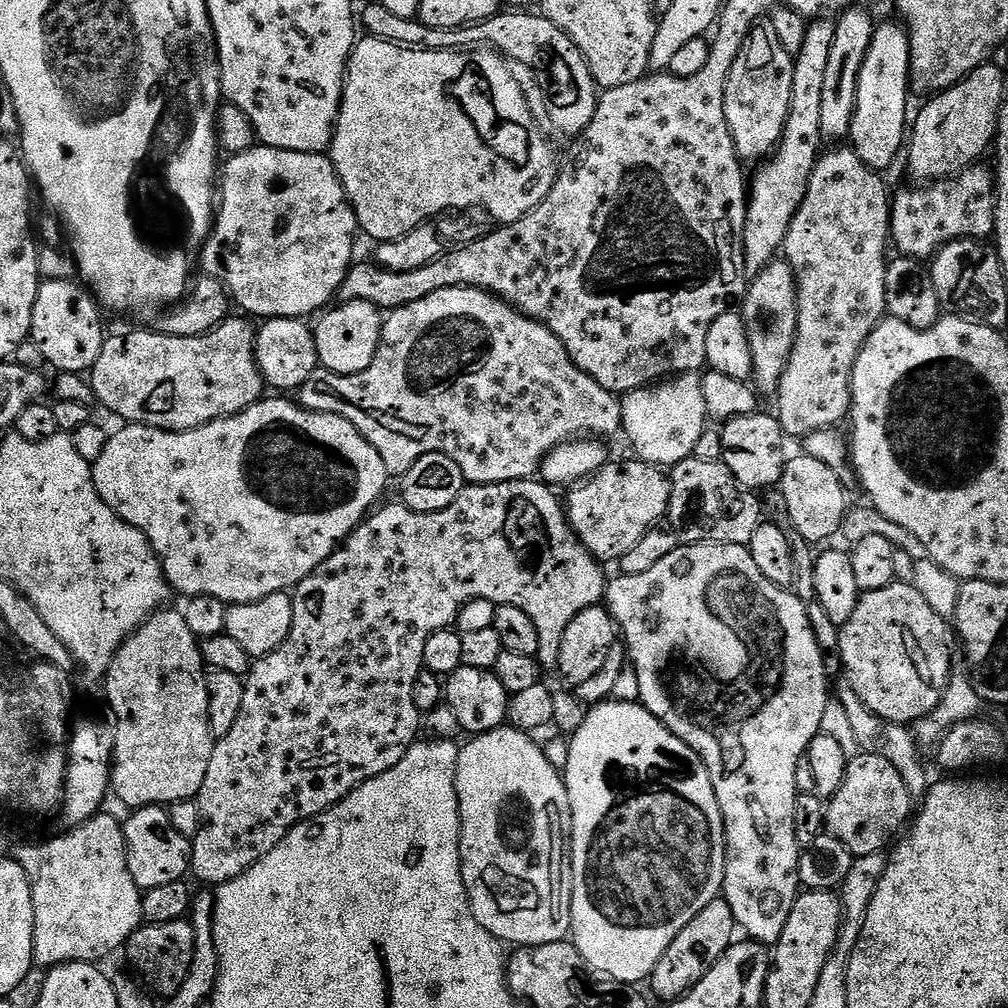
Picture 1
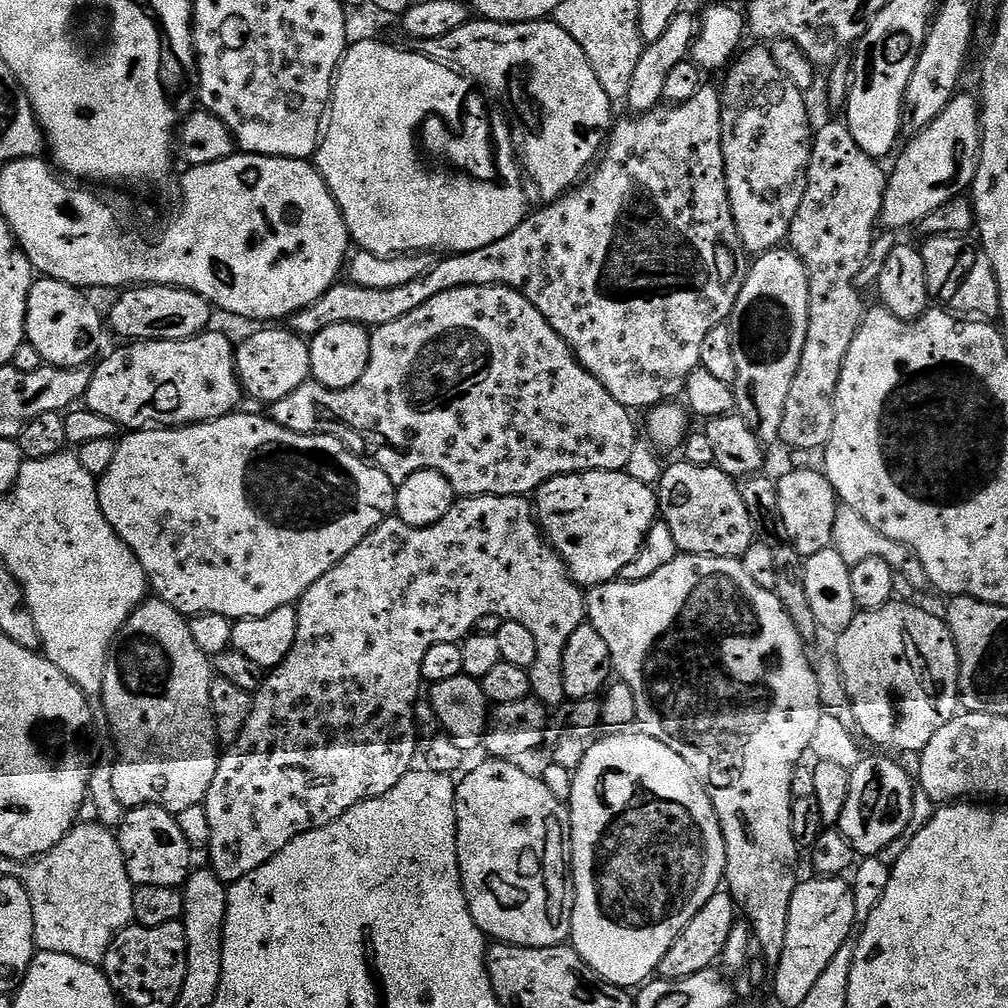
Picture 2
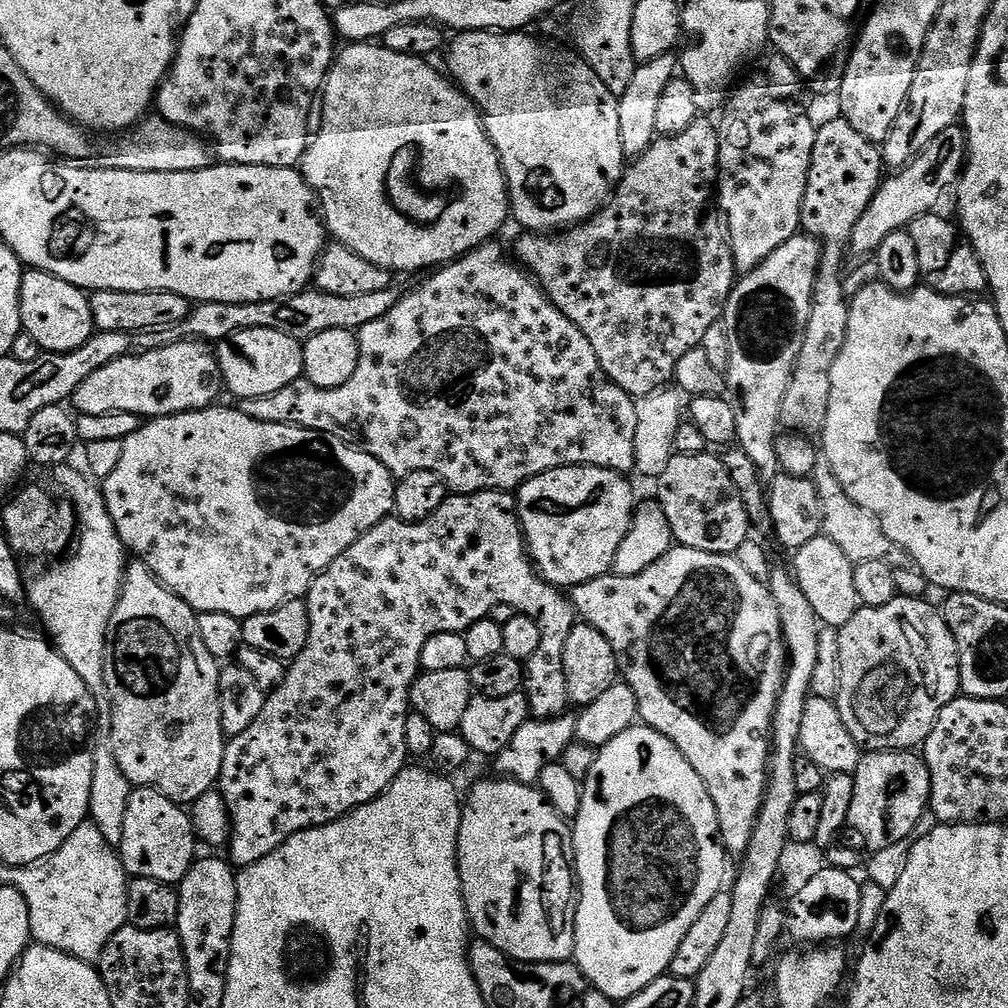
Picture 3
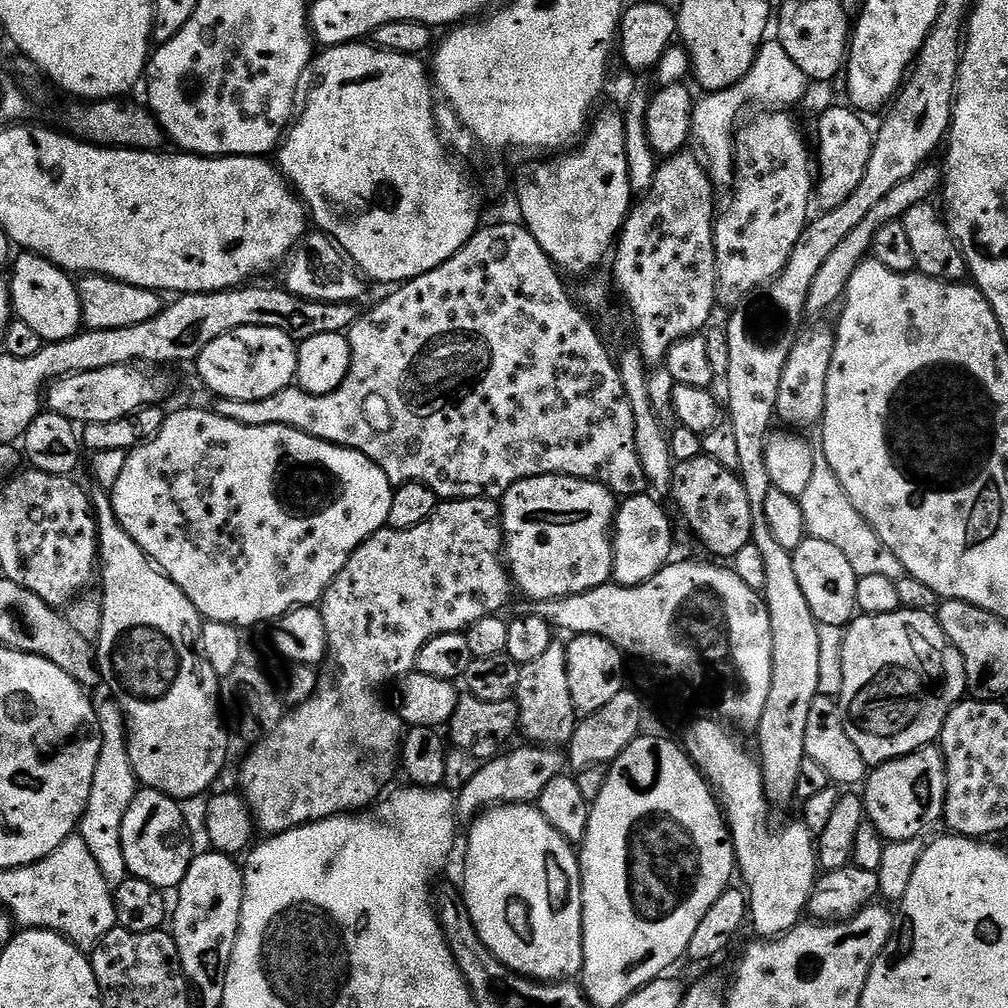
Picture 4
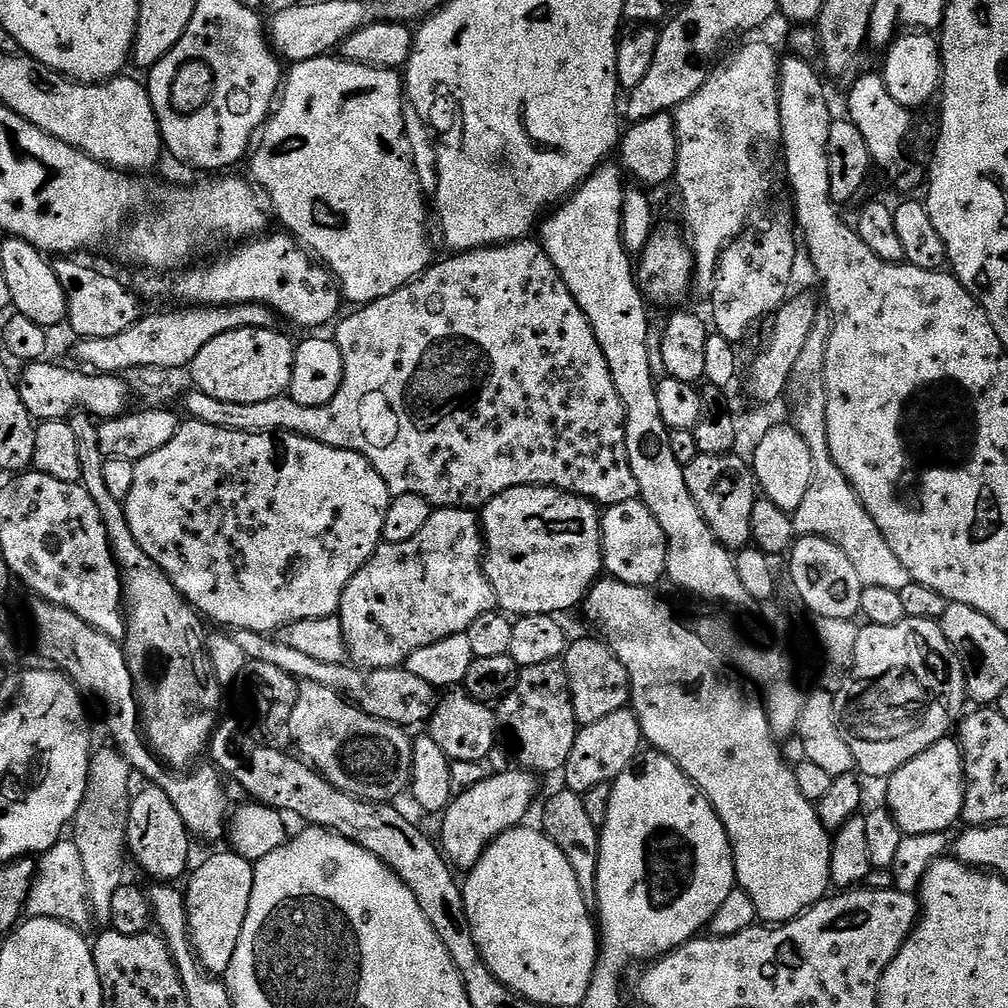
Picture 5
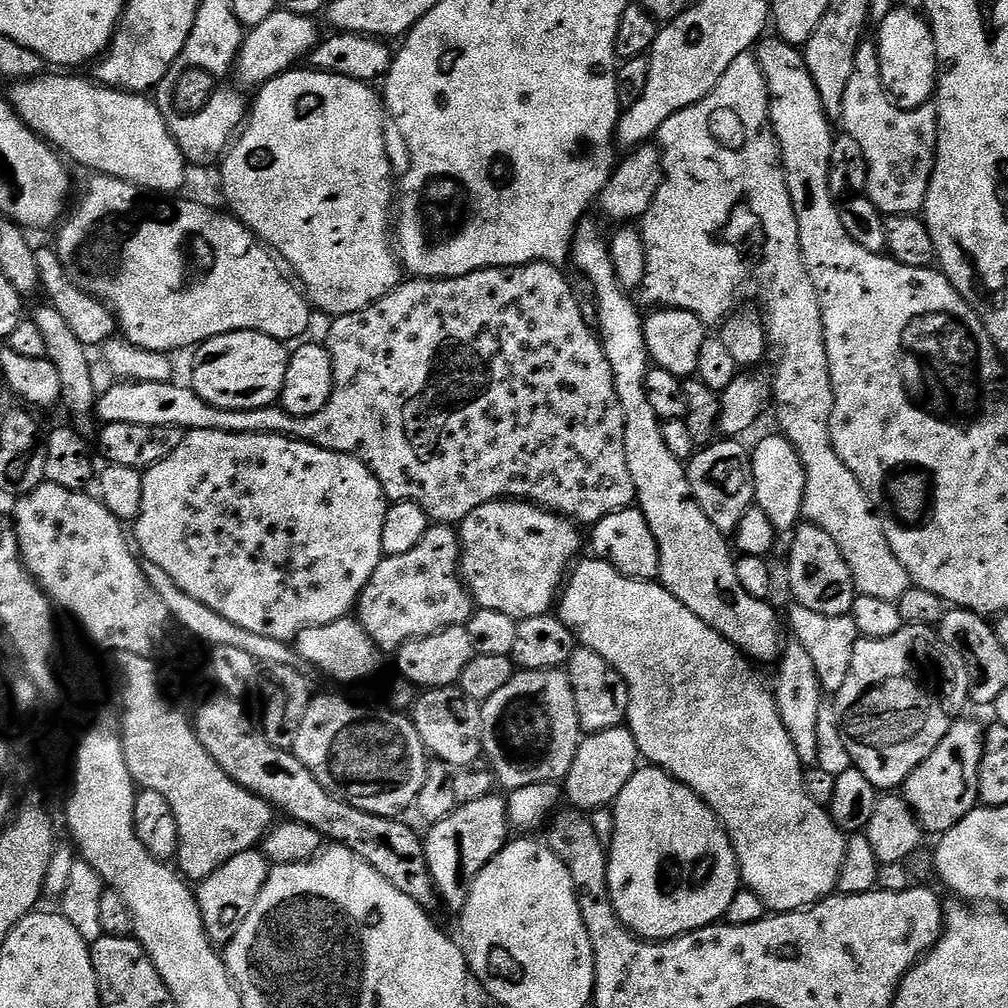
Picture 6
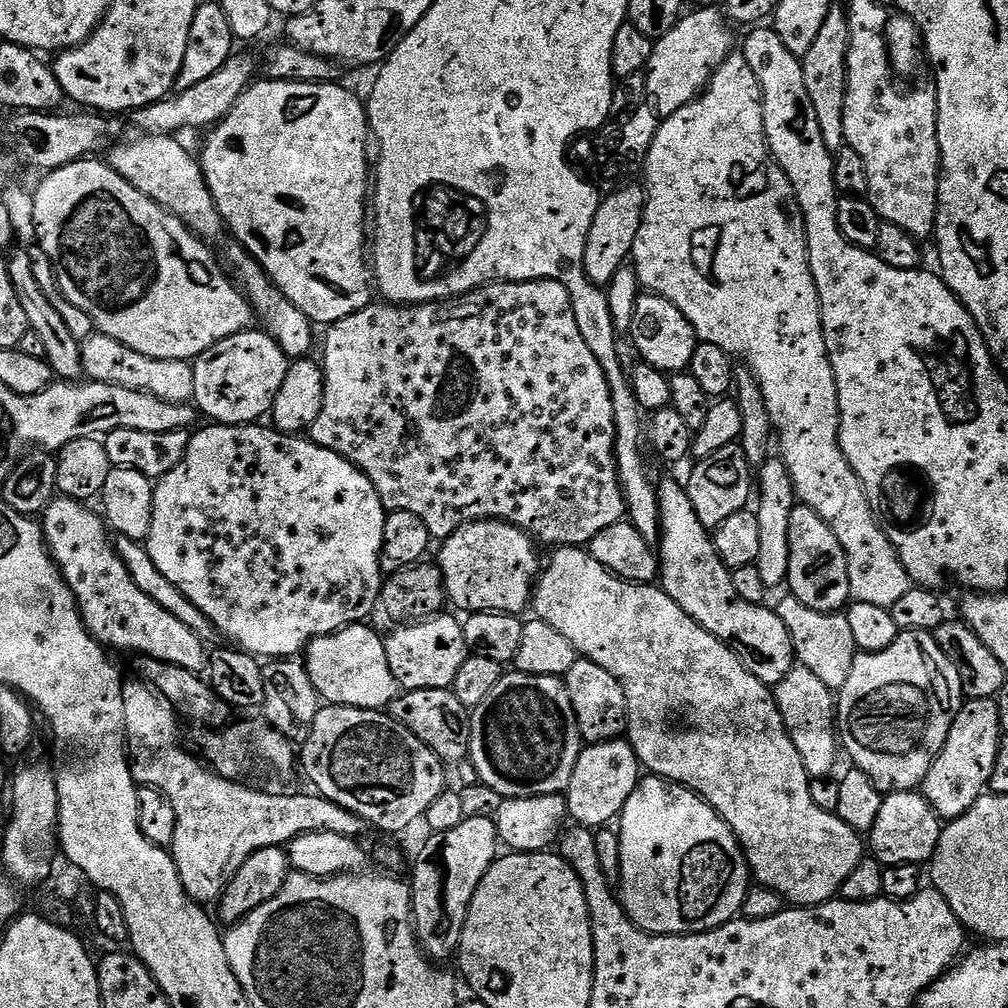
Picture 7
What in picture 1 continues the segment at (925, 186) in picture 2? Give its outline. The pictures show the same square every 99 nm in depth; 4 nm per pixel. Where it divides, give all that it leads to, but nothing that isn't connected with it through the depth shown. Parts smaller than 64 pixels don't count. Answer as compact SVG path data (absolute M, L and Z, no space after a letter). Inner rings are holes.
M989 62L974 69L953 88L945 88L933 95L933 100L917 116L915 113L910 124L906 156L908 152L908 172L916 182L939 182L959 176L973 167L987 148L989 151L993 147L1000 106L1006 100L1004 76L994 65Z

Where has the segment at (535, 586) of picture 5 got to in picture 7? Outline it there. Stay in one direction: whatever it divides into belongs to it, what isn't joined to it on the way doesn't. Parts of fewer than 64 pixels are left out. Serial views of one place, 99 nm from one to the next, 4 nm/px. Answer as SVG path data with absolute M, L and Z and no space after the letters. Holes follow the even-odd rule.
M491 518L472 520L454 530L439 547L438 567L444 579L444 595L449 605L461 608L464 614L520 614L524 607L529 607L542 560L536 557L537 541L517 524Z

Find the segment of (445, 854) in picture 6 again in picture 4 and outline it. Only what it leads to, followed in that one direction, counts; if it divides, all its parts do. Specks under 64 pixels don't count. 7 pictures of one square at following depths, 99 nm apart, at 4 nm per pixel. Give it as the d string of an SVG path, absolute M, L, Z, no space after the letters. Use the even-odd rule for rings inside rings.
M527 747L514 752L509 751L503 758L489 760L477 769L470 782L457 795L457 813L463 819L474 818L489 807L532 804L539 801L542 790L553 778L563 773L566 760L561 753L556 753L559 751Z

